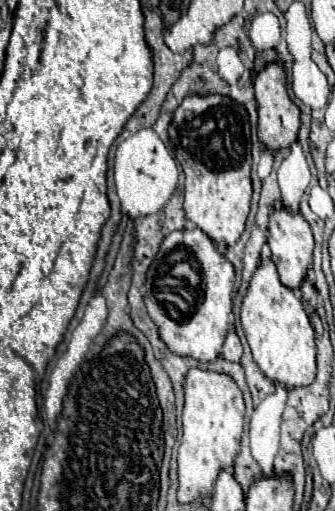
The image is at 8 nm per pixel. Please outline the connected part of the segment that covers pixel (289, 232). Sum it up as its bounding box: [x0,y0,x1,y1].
[268,208,314,290]

